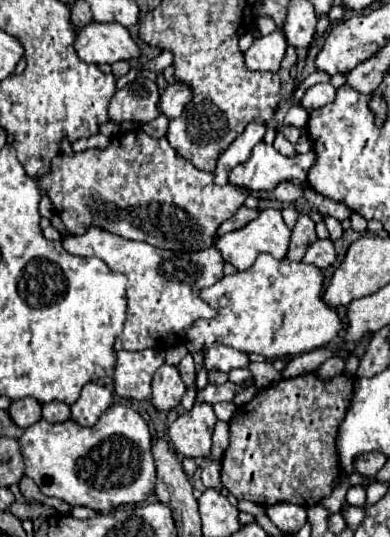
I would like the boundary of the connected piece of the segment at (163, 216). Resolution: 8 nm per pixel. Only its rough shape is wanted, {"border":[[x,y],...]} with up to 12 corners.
{"border":[[141,129],[59,153],[39,185],[93,225],[187,253],[245,201]]}

